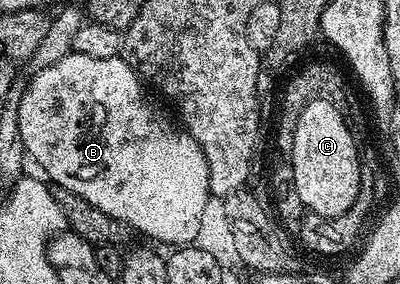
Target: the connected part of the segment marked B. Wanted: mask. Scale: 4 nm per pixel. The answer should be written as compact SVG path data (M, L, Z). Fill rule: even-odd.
M63 65L46 67L32 76L27 92L18 96L21 141L30 162L32 159L54 186L85 197L89 205L97 205L101 213L117 217L117 221L127 224L132 232L140 231L156 239L151 240L156 244L194 244L206 201L212 196L207 158L187 130L175 128L165 112L155 111L146 93L139 88L141 76L136 72L131 75L63 75Z

